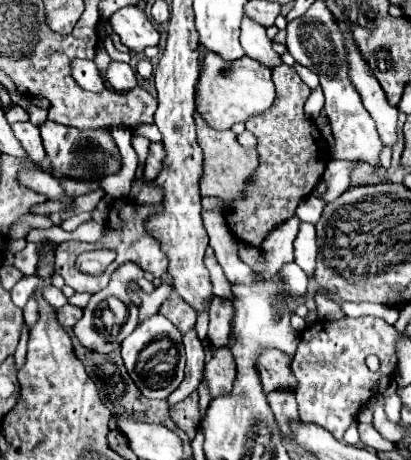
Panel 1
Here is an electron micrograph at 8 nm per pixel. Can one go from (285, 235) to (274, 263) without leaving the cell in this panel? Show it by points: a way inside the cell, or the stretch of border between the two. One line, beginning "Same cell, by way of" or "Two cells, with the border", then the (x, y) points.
Same cell, by way of (285, 249)

